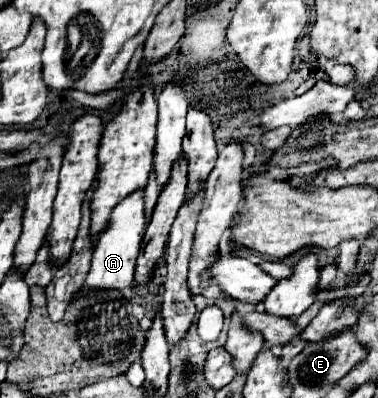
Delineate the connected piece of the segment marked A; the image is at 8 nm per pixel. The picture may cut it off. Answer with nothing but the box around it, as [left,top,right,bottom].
[81,191,145,295]

